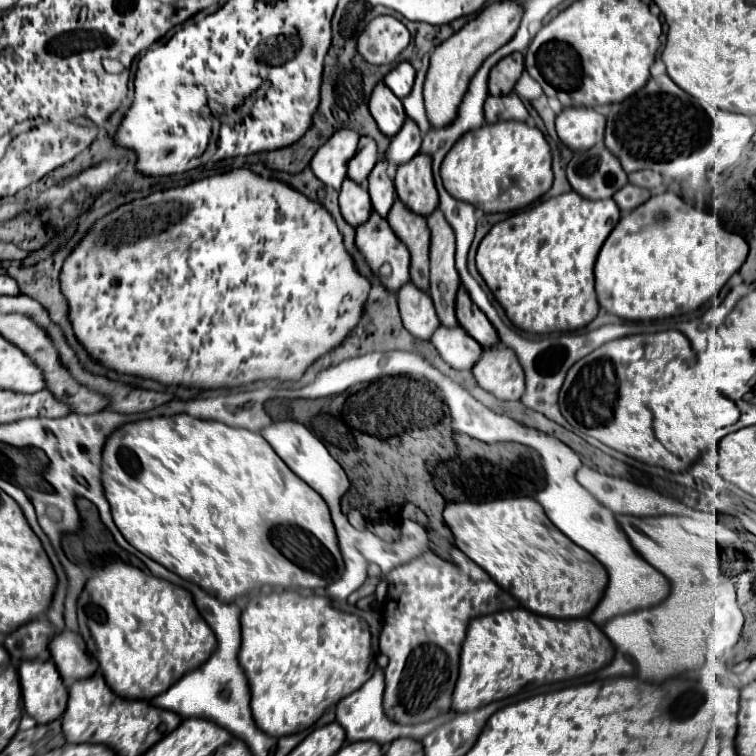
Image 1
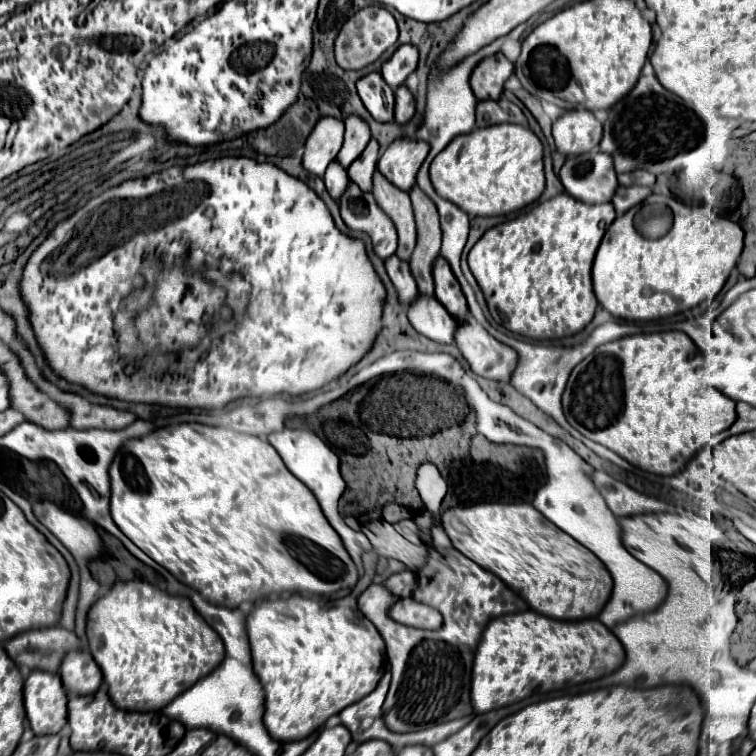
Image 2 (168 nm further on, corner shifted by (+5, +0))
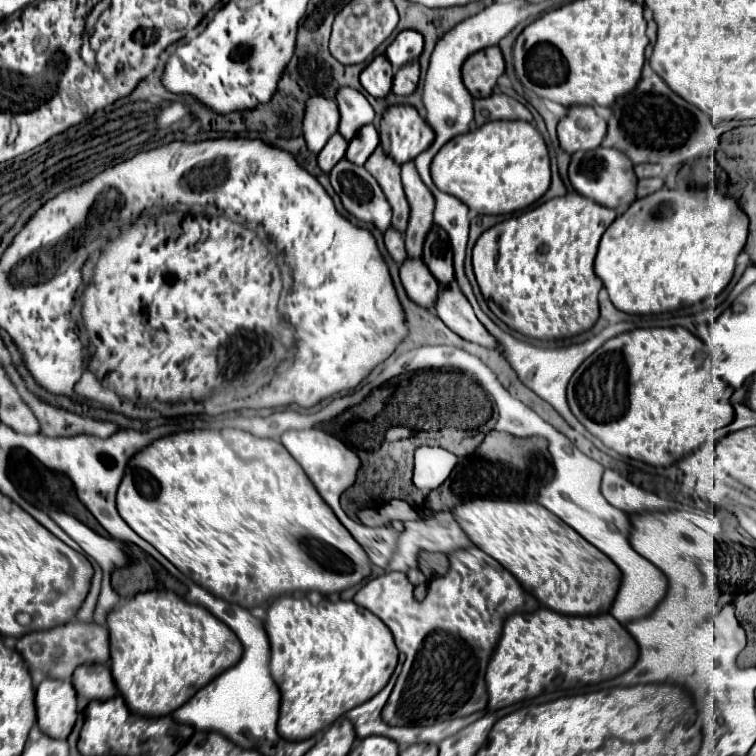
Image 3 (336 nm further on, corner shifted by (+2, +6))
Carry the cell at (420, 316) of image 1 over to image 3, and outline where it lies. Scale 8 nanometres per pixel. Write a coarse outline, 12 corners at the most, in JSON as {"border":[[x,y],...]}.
{"border":[[395,229],[385,233],[385,247],[395,263],[407,257],[403,235]]}

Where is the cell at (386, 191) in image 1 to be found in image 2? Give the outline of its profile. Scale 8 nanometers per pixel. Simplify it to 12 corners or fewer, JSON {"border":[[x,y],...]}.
{"border":[[374,139],[348,167],[348,177],[362,191],[370,191],[378,163]]}

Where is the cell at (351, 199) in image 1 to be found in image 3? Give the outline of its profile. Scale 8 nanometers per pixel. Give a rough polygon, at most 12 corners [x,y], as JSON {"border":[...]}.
{"border":[[335,133],[319,153],[319,167],[329,173],[347,153],[347,141]]}

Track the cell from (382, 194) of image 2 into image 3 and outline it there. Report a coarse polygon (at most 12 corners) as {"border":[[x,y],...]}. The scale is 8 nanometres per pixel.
{"border":[[377,147],[367,161],[391,209],[393,227],[407,231],[409,203],[399,167]]}

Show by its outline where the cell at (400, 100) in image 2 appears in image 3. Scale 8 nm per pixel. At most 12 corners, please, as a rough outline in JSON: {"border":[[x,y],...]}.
{"border":[[419,63],[403,65],[393,77],[395,95],[413,95]]}

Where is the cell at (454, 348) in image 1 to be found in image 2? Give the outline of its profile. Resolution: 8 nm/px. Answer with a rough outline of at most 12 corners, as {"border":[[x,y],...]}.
{"border":[[434,295],[408,307],[418,333],[454,343],[456,319]]}

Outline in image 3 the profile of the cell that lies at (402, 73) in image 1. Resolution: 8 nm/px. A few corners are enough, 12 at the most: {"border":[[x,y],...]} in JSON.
{"border":[[401,31],[387,47],[387,59],[395,69],[419,59],[423,35]]}

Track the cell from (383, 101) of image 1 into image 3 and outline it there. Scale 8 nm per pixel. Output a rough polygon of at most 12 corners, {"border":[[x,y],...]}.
{"border":[[385,55],[361,73],[363,89],[383,99],[391,93],[393,67]]}

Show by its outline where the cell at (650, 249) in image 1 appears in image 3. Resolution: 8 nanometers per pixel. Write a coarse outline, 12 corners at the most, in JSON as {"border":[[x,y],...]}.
{"border":[[713,189],[637,199],[595,273],[631,315],[719,295],[749,217]]}

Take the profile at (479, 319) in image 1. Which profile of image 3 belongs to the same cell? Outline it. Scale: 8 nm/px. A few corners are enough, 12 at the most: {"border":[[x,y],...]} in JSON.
{"border":[[433,225],[423,263],[441,285],[455,281],[449,237]]}

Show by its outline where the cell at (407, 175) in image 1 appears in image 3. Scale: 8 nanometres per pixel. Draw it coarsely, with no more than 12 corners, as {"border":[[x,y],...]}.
{"border":[[411,105],[385,111],[381,147],[397,165],[435,139]]}

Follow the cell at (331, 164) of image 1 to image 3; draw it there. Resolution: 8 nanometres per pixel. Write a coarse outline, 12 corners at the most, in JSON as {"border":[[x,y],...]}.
{"border":[[313,97],[305,111],[303,137],[319,153],[339,129],[335,101]]}

